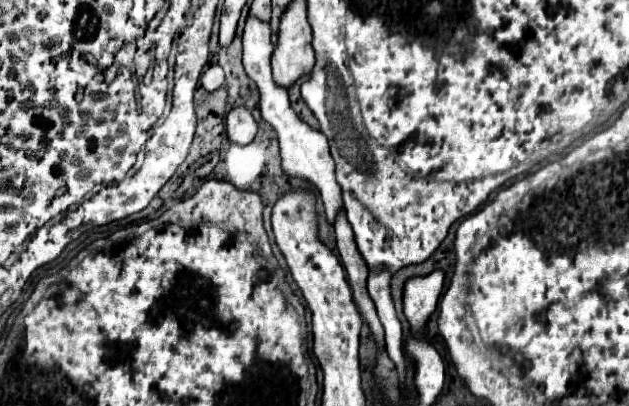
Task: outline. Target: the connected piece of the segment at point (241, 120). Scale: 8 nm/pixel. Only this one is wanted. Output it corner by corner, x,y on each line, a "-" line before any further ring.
235,106
227,114
227,136
231,142
245,146
257,134
257,122
245,106

